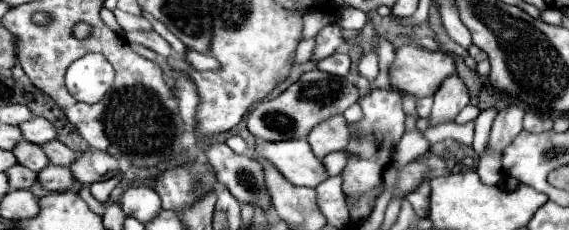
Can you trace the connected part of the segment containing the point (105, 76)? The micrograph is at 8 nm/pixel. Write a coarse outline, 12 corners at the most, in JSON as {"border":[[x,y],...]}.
{"border":[[89,53],[67,69],[69,93],[97,103],[113,67]]}

